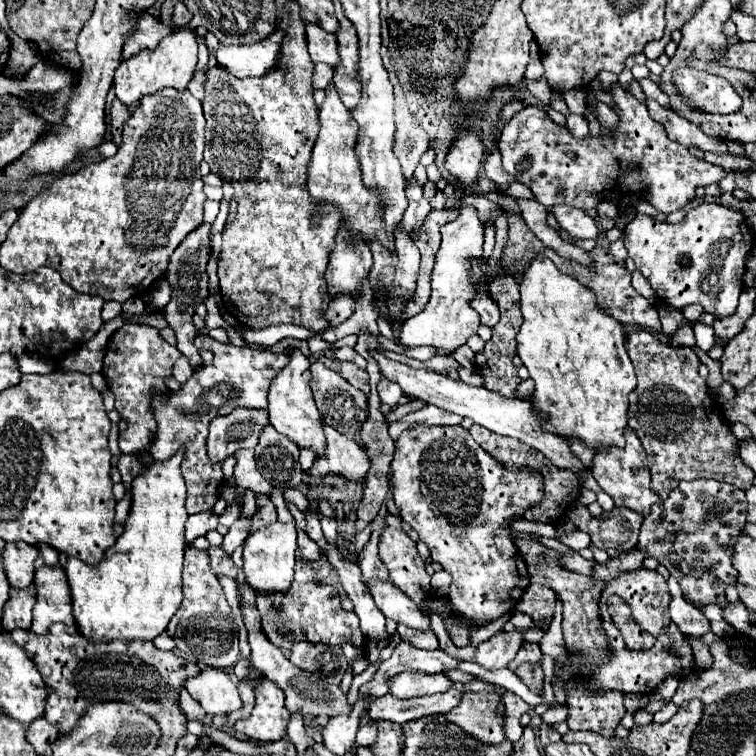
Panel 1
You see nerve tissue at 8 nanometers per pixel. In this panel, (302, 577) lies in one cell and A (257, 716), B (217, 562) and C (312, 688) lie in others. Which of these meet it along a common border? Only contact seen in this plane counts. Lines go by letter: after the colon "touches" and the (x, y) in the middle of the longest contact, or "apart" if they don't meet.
A: apart
B: apart
C: touches (263, 630)

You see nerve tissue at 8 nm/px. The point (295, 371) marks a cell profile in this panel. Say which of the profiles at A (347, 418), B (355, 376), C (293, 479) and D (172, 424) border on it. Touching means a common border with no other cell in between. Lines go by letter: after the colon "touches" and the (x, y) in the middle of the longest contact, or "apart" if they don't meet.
A: touches (312, 392)
B: apart
C: touches (283, 434)
D: touches (274, 377)

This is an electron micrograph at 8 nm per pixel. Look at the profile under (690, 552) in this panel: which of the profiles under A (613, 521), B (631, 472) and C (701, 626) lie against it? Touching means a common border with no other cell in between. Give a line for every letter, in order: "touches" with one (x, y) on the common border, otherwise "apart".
A: touches (638, 531)
B: touches (651, 506)
C: touches (678, 583)

